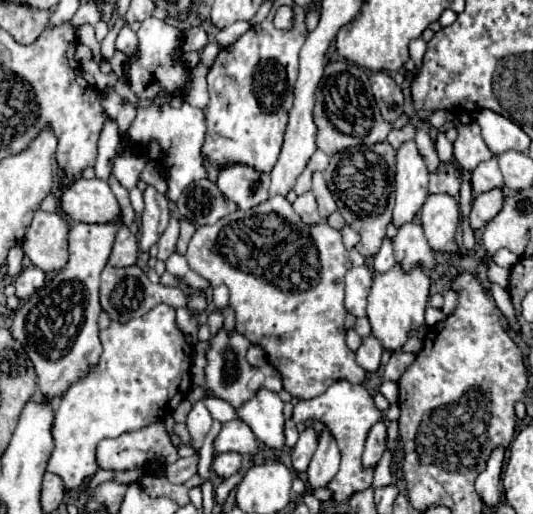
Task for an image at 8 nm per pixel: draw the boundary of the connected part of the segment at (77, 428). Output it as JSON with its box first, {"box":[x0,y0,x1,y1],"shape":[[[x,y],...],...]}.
{"box":[47,303,191,491],"shape":[[[161,303],[153,307],[149,313],[145,313],[139,319],[131,319],[125,325],[111,323],[109,329],[99,333],[103,343],[103,353],[97,363],[97,367],[81,381],[73,383],[63,399],[59,401],[59,407],[55,411],[53,419],[53,453],[47,463],[47,471],[59,475],[63,479],[63,485],[67,491],[77,489],[83,485],[83,481],[97,473],[99,465],[95,459],[97,443],[105,437],[119,437],[127,431],[137,431],[153,421],[165,419],[175,411],[181,399],[187,397],[191,387],[191,347],[185,343],[181,331],[175,327],[175,309]]]}

